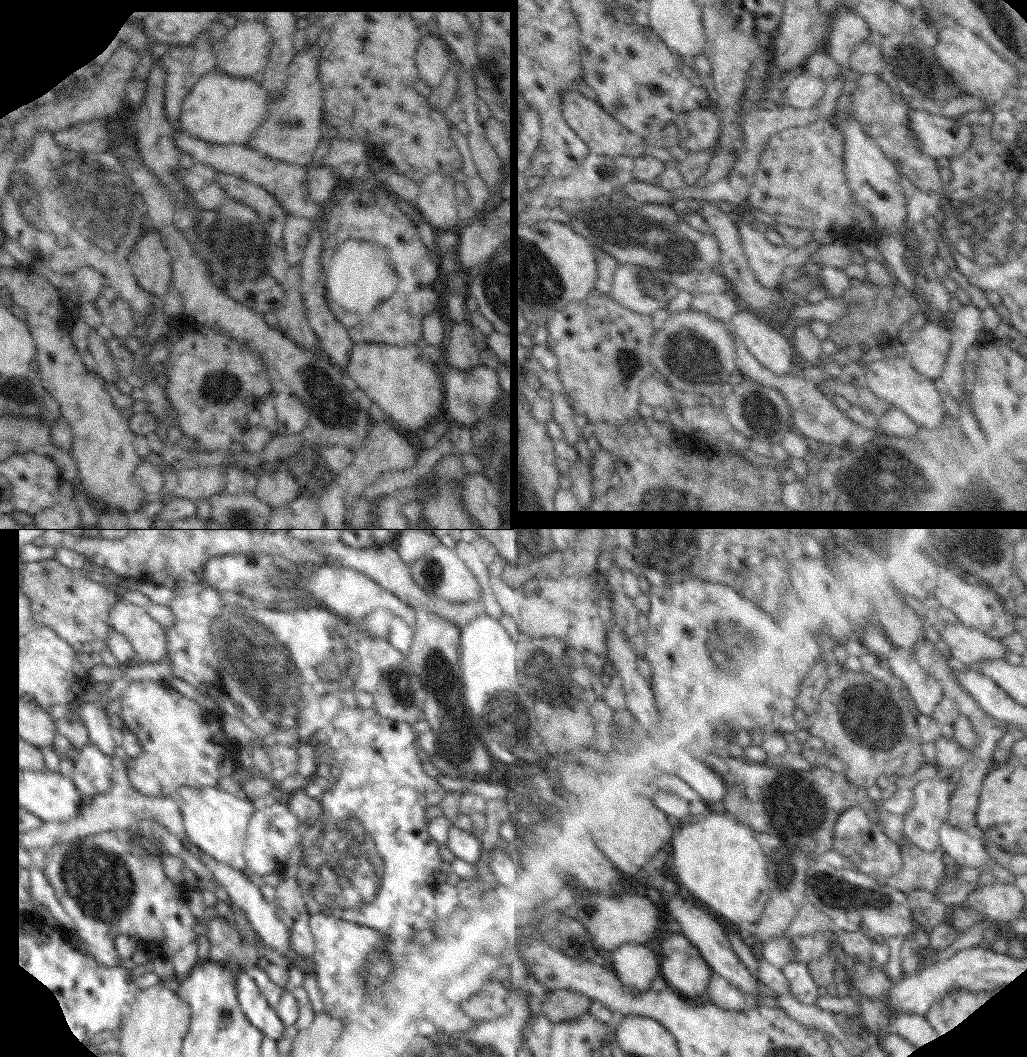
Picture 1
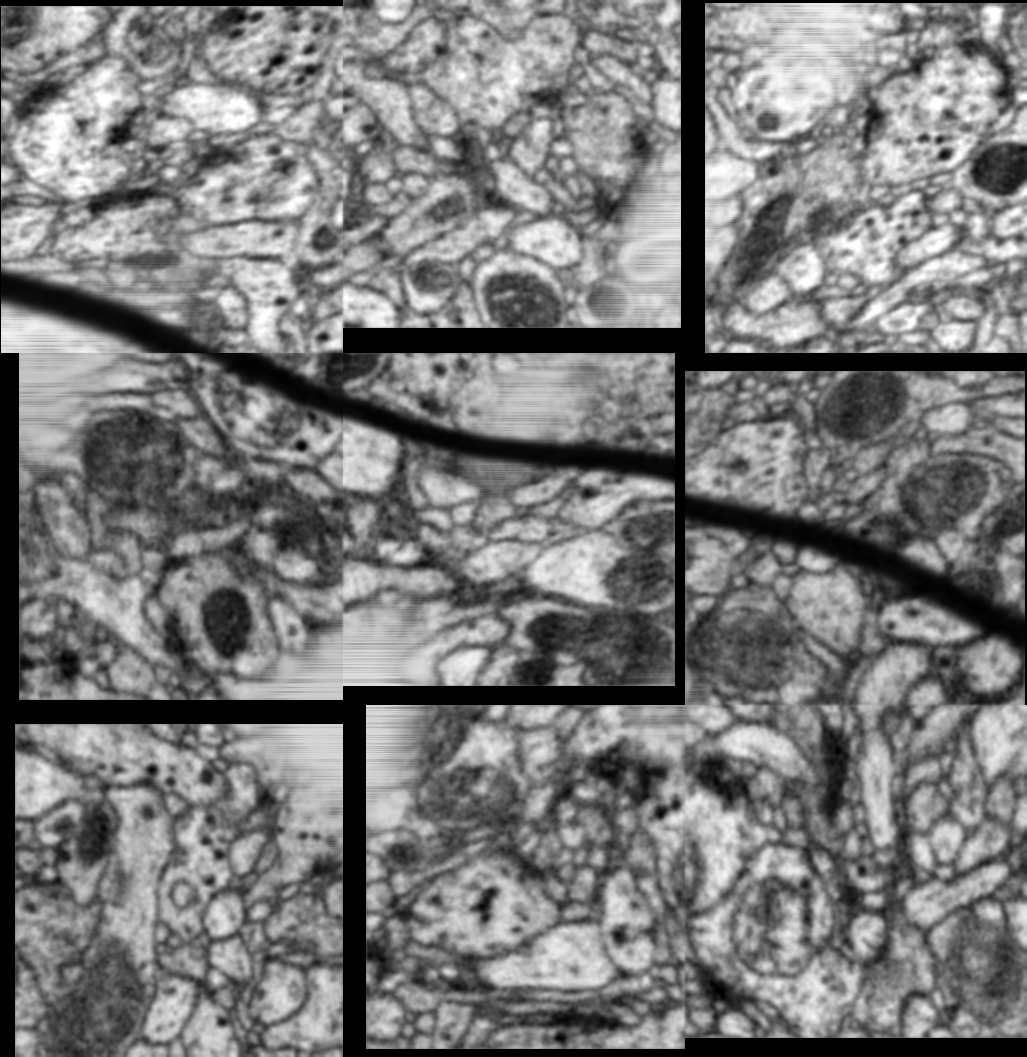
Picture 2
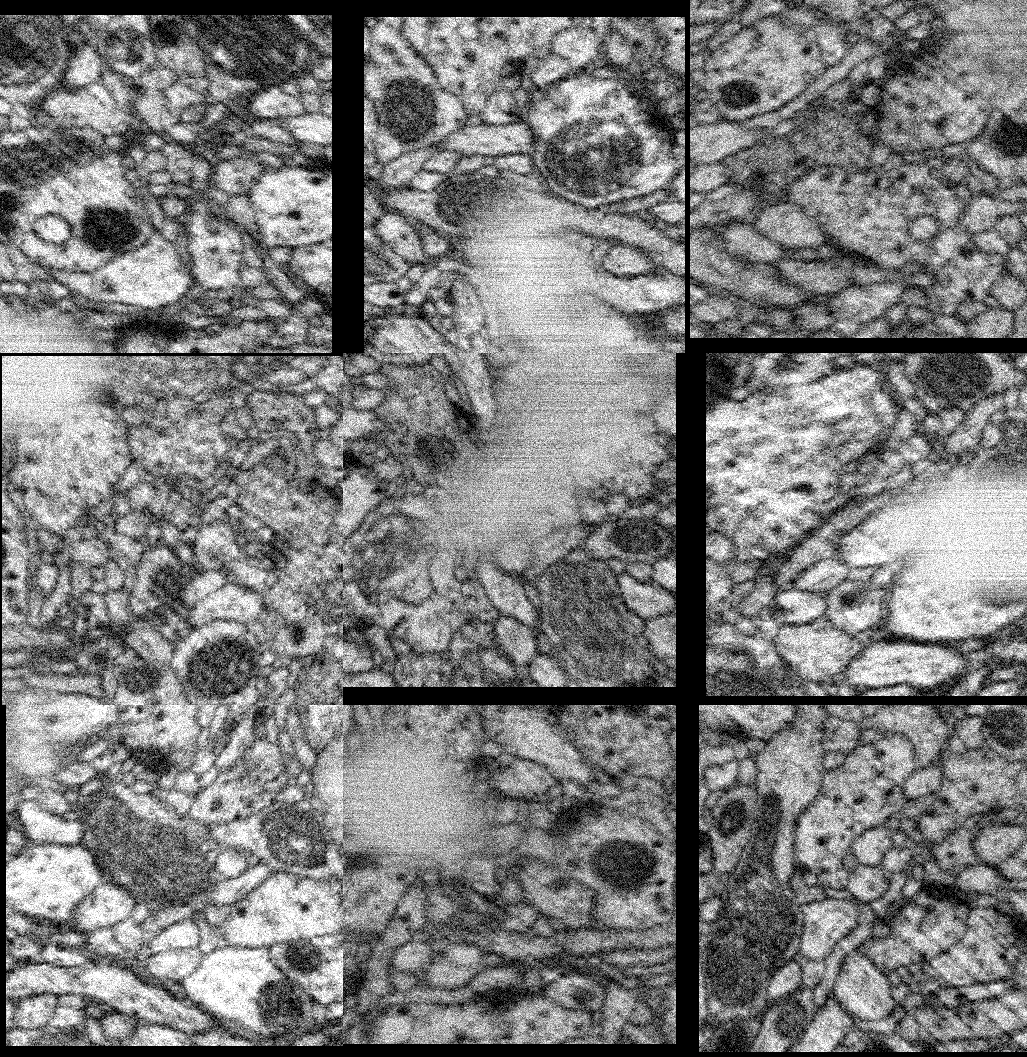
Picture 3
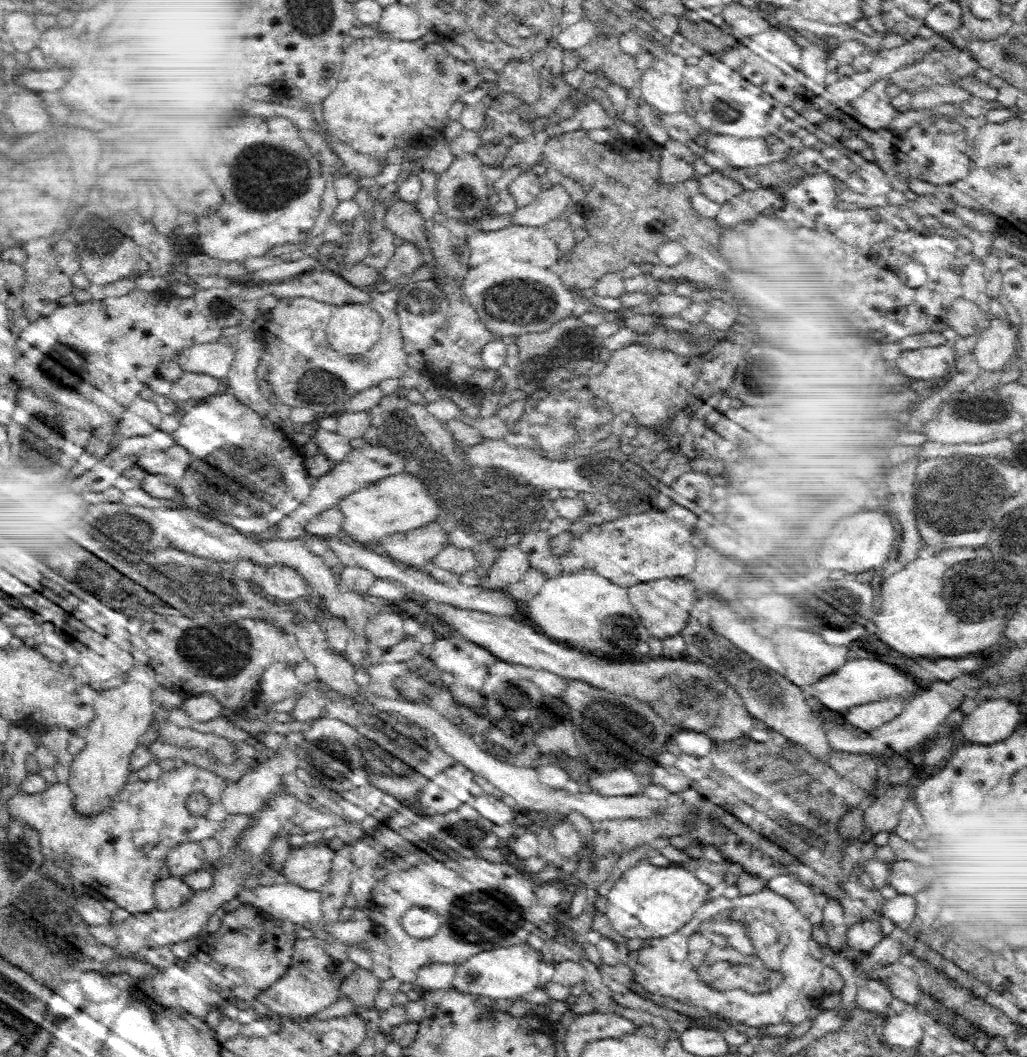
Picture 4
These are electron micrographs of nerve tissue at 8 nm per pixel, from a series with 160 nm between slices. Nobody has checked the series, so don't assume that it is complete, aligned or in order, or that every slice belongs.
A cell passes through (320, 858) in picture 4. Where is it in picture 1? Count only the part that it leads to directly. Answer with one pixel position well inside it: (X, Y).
(138, 628)

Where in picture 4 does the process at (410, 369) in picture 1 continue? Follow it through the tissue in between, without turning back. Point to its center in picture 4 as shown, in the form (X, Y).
(391, 506)

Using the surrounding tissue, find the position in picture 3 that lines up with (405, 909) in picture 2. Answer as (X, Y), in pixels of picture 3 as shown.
(7, 219)

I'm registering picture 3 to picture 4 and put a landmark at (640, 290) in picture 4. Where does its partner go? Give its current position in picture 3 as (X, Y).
(317, 639)

